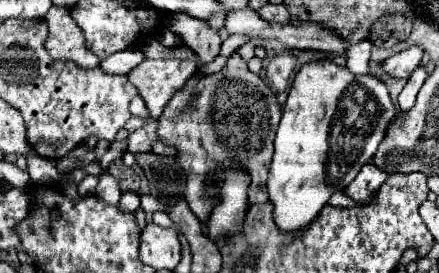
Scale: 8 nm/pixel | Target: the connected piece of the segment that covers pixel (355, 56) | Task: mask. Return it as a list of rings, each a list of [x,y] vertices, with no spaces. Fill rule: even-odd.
[[[368,40],[358,42],[348,48],[346,68],[332,64],[330,60],[316,60],[304,64],[294,78],[290,88],[282,120],[274,140],[274,158],[268,174],[268,194],[274,206],[274,222],[282,232],[298,232],[304,230],[316,220],[320,210],[328,204],[334,192],[344,190],[360,172],[360,168],[370,162],[376,154],[378,144],[384,140],[384,130],[390,120],[396,116],[396,106],[392,104],[386,86],[374,76],[354,76],[368,74],[368,58],[372,44]]]

